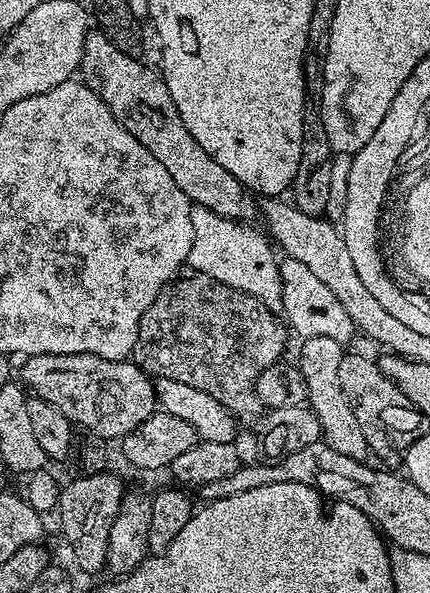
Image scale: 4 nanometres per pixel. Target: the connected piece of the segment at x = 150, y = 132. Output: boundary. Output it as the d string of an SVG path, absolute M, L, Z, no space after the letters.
M91 29L87 32L83 50L81 79L89 89L97 92L105 105L109 105L113 117L117 117L117 121L121 121L121 125L125 125L125 129L129 129L129 133L133 133L133 137L137 137L137 141L141 141L141 145L145 145L145 149L149 149L149 153L153 153L153 157L157 157L157 161L161 161L161 165L169 169L169 177L177 181L177 189L181 189L181 193L185 193L185 197L189 197L194 206L208 207L213 213L226 219L254 220L254 215L255 218L257 215L257 203L254 203L256 200L248 194L243 184L237 181L237 177L233 177L233 173L221 169L221 165L217 165L217 161L213 161L213 157L209 157L209 153L205 153L201 145L197 145L197 141L193 141L189 129L185 129L181 121L181 113L177 113L177 105L173 105L173 97L169 97L162 74L157 71L155 73L139 62L143 61L121 52L102 32Z

